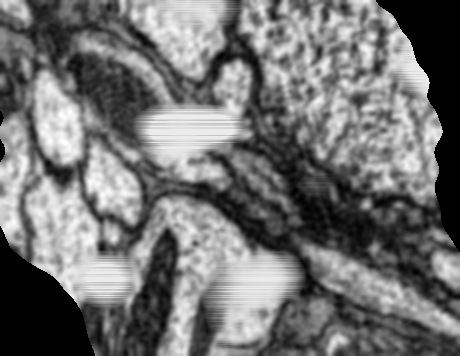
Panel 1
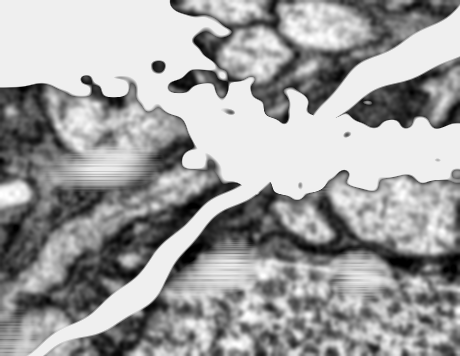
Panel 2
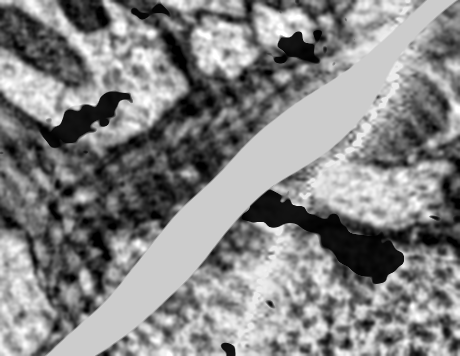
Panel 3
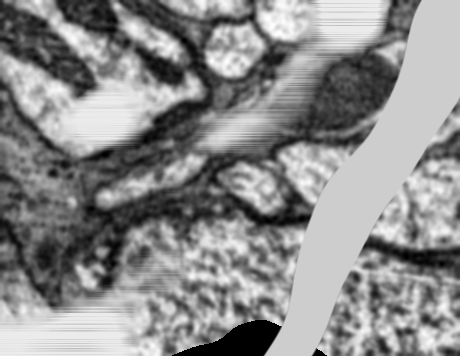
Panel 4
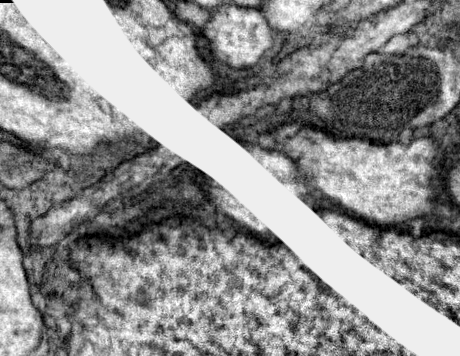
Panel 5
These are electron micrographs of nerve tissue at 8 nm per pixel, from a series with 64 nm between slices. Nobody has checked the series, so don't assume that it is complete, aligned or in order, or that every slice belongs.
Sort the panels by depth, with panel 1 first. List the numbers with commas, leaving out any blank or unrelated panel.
1, 2, 4, 3, 5

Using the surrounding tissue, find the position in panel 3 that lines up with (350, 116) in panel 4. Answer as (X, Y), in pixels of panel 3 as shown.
(398, 143)

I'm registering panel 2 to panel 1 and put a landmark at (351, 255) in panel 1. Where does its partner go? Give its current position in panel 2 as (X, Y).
(103, 247)

